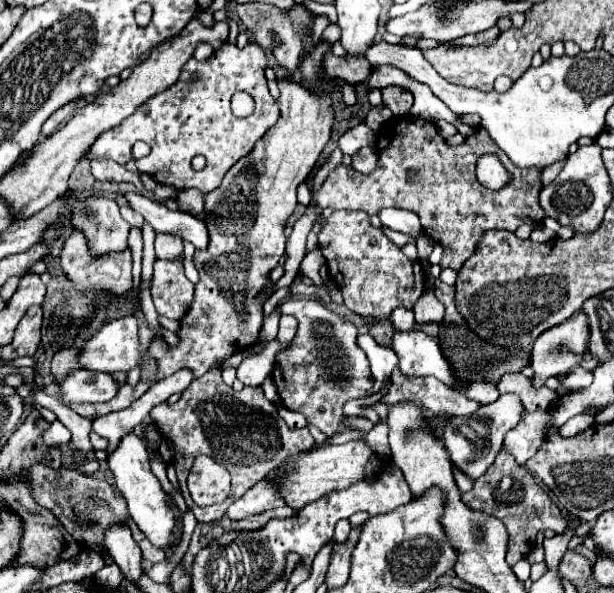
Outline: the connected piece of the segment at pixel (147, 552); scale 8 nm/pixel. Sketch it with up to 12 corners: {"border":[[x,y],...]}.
{"border":[[142,541],[142,557],[150,563],[160,563],[166,553],[152,549],[150,541]]}

